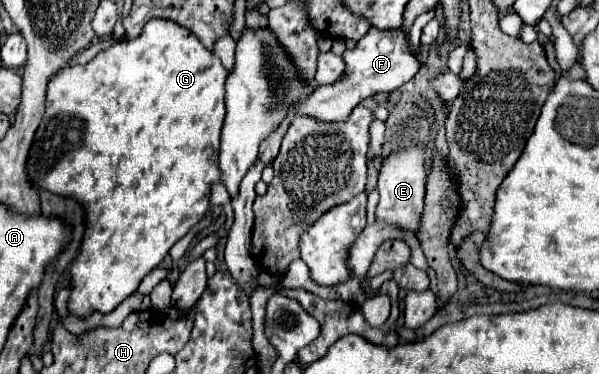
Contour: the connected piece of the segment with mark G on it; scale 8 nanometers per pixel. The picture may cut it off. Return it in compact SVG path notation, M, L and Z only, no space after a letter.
M150 19L142 33L136 39L124 39L116 43L114 47L100 51L92 61L84 65L70 65L58 71L52 81L48 83L48 93L46 93L46 113L44 119L36 131L30 159L28 159L28 177L38 189L48 189L56 195L72 197L86 207L86 233L82 239L82 249L78 259L72 265L72 283L74 291L68 301L68 309L72 315L86 317L94 311L100 313L110 313L116 305L120 305L130 293L136 291L140 281L154 269L158 263L168 255L172 245L180 241L194 225L198 225L208 209L210 209L210 195L212 195L212 185L220 183L220 163L218 163L218 149L220 149L220 131L224 125L224 115L226 115L226 105L224 105L224 81L228 77L226 67L222 65L220 57L204 47L192 31L186 27L180 27L178 23L172 23L170 19Z

